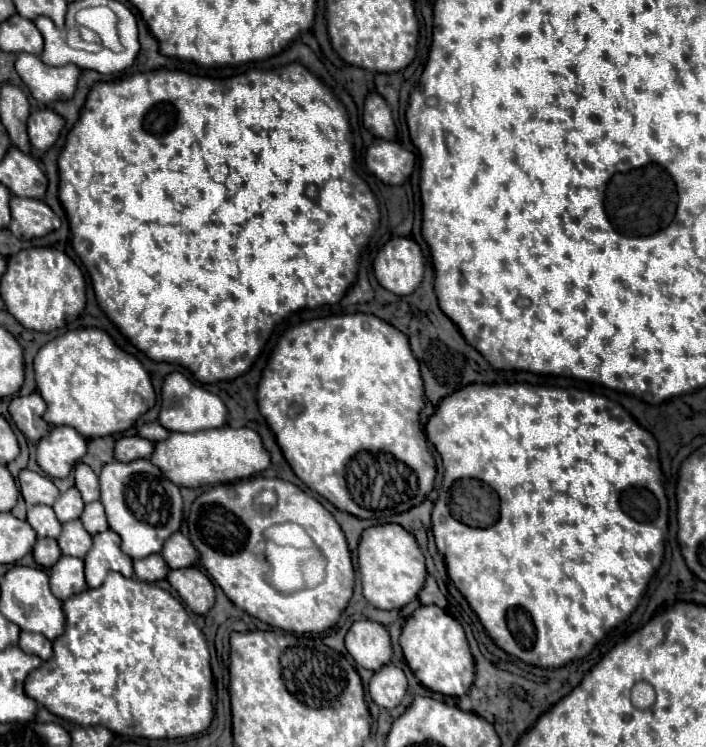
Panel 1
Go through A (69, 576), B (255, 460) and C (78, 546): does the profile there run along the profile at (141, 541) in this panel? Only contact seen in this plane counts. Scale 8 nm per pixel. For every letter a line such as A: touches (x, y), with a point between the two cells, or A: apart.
A: apart
B: touches (165, 475)
C: apart

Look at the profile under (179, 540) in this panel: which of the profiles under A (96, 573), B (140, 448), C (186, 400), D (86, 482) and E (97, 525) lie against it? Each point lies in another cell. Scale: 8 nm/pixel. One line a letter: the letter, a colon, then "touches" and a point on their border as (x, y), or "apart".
A: apart
B: apart
C: apart
D: apart
E: apart

